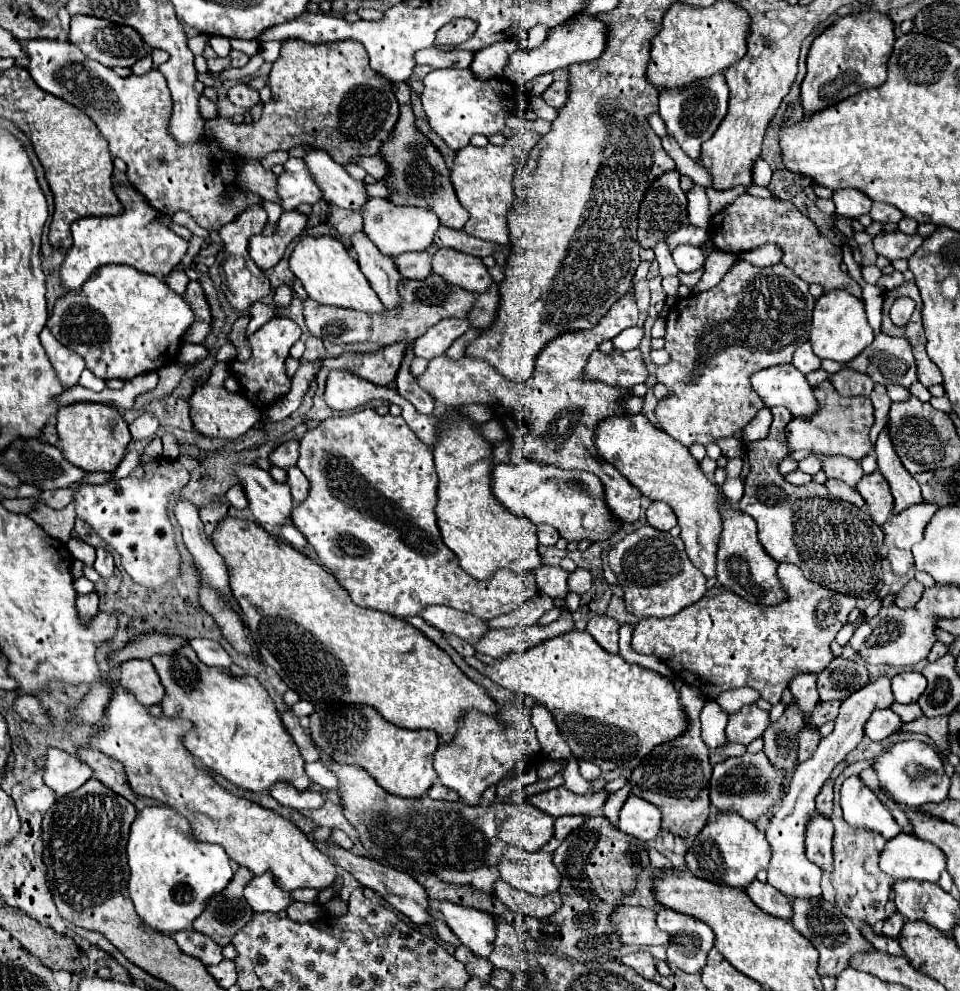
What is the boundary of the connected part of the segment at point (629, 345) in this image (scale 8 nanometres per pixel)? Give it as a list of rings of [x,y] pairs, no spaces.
[[[632,327],[632,329],[622,331],[618,337],[614,337],[612,343],[616,349],[628,351],[628,349],[636,349],[640,345],[642,337],[644,337],[644,327]]]

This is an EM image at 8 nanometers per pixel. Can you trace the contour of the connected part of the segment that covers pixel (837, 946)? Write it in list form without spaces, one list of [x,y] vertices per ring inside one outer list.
[[[796,899],[794,901],[792,925],[806,939],[814,941],[814,945],[828,943],[826,947],[820,945],[820,975],[838,975],[842,969],[848,967],[850,959],[856,953],[870,953],[870,951],[874,951],[874,947],[862,937],[862,933],[858,933],[854,923],[846,915],[842,915],[836,907],[832,907],[828,901],[824,901],[824,899],[816,899],[816,901]]]

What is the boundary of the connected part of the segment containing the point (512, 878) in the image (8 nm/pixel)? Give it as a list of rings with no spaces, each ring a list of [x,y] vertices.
[[[508,847],[496,869],[506,883],[536,897],[558,891],[562,879],[560,871],[552,863],[550,853],[528,853],[520,847]]]

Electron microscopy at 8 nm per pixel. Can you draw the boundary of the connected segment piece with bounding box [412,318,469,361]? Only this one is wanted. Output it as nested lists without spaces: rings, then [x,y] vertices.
[[[446,318],[440,323],[436,323],[434,327],[430,327],[422,337],[418,337],[418,341],[414,341],[412,349],[414,349],[416,357],[430,361],[438,355],[444,355],[446,349],[454,343],[454,339],[464,335],[468,328],[467,319]]]

